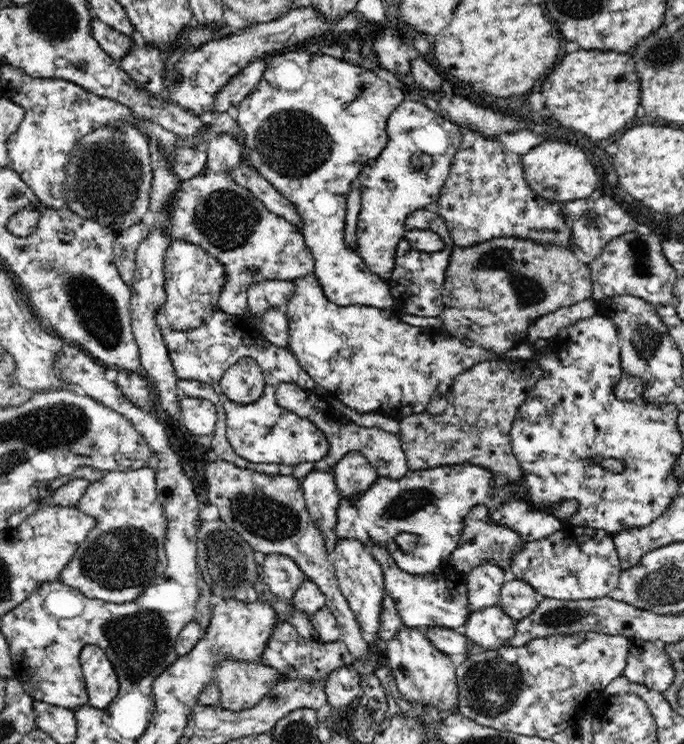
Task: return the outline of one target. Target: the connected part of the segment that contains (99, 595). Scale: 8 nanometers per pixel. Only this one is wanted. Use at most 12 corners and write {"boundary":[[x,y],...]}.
{"boundary":[[147,466],[105,472],[97,523],[60,580],[136,600],[164,574],[167,520]]}

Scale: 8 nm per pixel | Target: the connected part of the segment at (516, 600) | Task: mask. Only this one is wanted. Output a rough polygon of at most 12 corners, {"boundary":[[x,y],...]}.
{"boundary":[[523,580],[502,585],[498,606],[516,622],[539,605]]}

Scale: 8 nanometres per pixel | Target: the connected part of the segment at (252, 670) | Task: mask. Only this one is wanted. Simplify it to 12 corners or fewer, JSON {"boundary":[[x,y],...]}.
{"boundary":[[258,661],[217,662],[220,708],[256,707],[282,681]]}

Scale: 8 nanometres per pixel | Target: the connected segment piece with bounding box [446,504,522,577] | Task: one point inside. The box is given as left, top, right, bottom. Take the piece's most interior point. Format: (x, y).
(482, 540)

